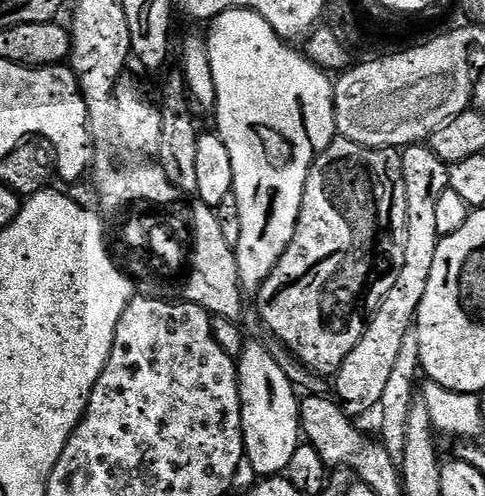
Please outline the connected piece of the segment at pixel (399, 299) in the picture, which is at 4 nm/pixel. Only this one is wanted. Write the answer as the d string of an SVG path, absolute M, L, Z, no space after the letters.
M427 144L406 147L402 151L402 156L401 172L405 176L405 212L407 213L405 252L409 256L425 254L424 258L416 260L416 267L413 262L413 264L401 268L401 272L397 276L397 284L393 284L393 288L389 288L389 292L381 300L381 304L375 309L370 321L367 323L361 340L357 340L353 352L349 352L349 356L345 358L344 364L335 375L333 390L336 390L336 399L341 403L342 410L348 416L363 414L366 410L371 409L374 411L378 407L381 396L385 392L386 383L390 379L390 373L393 372L394 361L399 357L401 344L403 344L407 333L412 331L415 316L421 308L421 300L425 300L425 287L429 284L429 272L433 272L433 256L437 256L437 244L441 237L441 229L439 230L439 201L442 200L443 194L446 195L446 192L450 189L448 184L450 167L438 158L431 151L430 145Z

